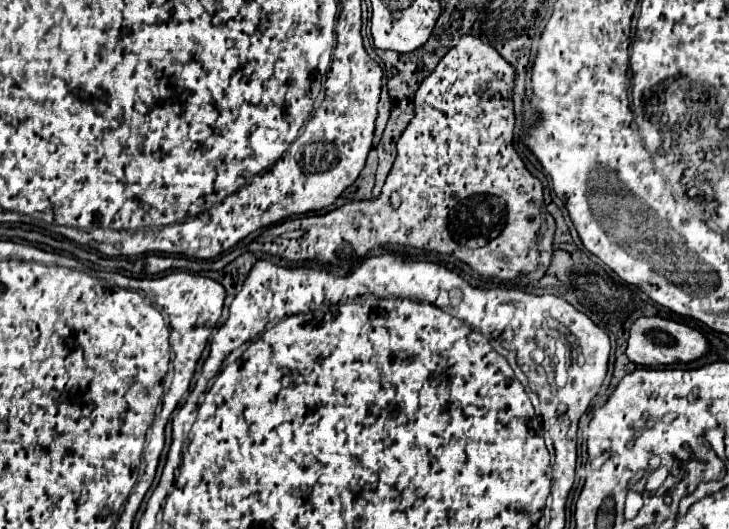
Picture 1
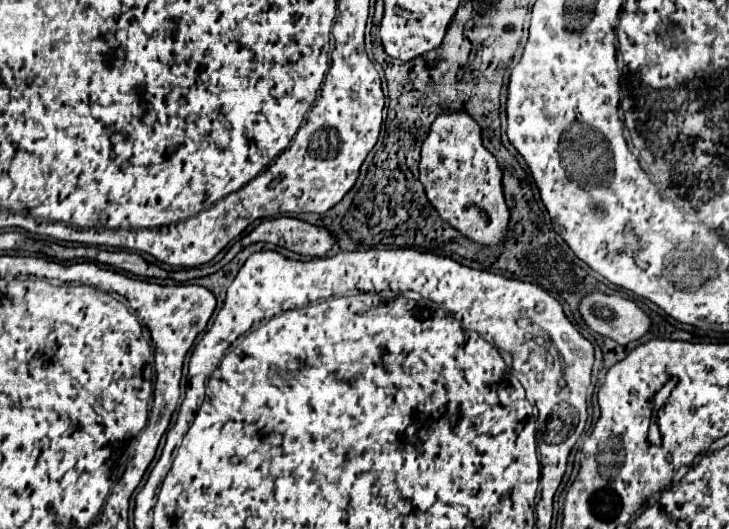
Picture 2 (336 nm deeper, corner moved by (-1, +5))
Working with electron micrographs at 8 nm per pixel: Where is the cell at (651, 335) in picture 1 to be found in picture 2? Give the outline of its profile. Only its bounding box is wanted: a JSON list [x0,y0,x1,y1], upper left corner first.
[579,293,649,345]

